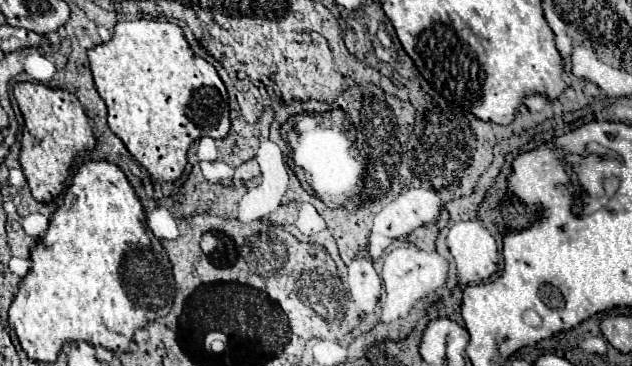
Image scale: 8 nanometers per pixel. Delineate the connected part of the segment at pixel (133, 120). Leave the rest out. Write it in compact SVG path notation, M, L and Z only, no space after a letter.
M127 20L115 26L113 38L89 50L89 66L95 88L109 110L109 128L123 140L131 156L147 170L151 180L175 182L187 166L189 146L203 138L225 138L229 132L227 90L217 70L189 48L183 30L177 24L161 20Z

